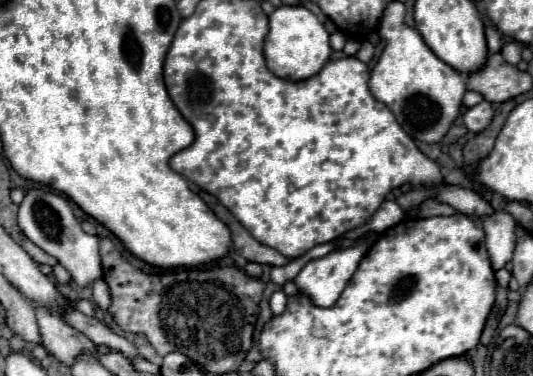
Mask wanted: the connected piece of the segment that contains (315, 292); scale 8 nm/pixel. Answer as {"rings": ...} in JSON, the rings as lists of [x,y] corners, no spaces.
{"rings":[[[368,233],[368,235],[362,237],[362,241],[360,241],[356,247],[350,247],[350,249],[344,249],[344,251],[330,251],[328,255],[320,257],[320,259],[308,261],[308,263],[302,267],[302,271],[296,275],[296,279],[294,279],[296,287],[298,287],[304,295],[308,295],[308,297],[314,301],[314,305],[318,305],[318,307],[332,307],[332,305],[338,301],[338,297],[340,297],[342,289],[346,287],[348,279],[350,279],[350,277],[354,275],[354,271],[358,269],[358,263],[360,263],[362,257],[366,255],[368,247],[376,241],[376,237],[378,237],[376,233]]]}

